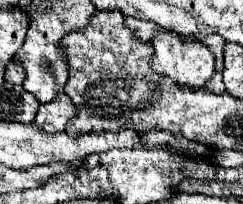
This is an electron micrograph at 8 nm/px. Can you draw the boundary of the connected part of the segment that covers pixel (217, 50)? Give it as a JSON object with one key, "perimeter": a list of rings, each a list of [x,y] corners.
{"perimeter":[[[196,34],[196,36],[186,36],[188,40],[198,40],[202,42],[216,58],[216,72],[222,74],[224,70],[224,58],[222,58],[222,48],[226,44],[226,40],[220,34]]]}

